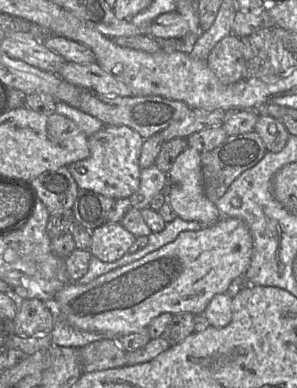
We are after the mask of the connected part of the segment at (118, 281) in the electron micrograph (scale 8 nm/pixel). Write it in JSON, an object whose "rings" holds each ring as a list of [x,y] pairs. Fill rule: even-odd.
{"rings":[[[221,217],[199,230],[182,231],[171,243],[87,284],[68,283],[54,296],[53,308],[74,328],[115,338],[147,329],[163,313],[201,314],[215,295],[233,293],[235,280],[243,278],[248,270],[252,248],[252,236],[246,224],[238,218]]]}

